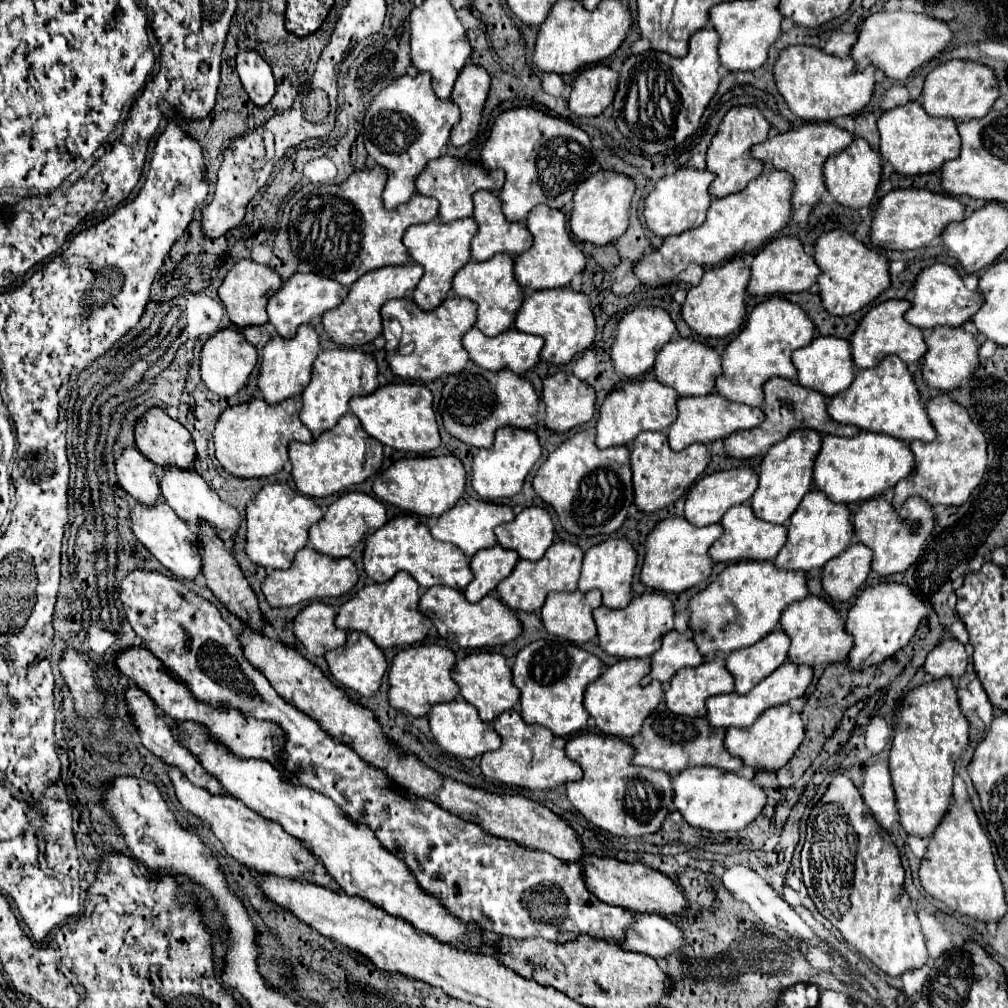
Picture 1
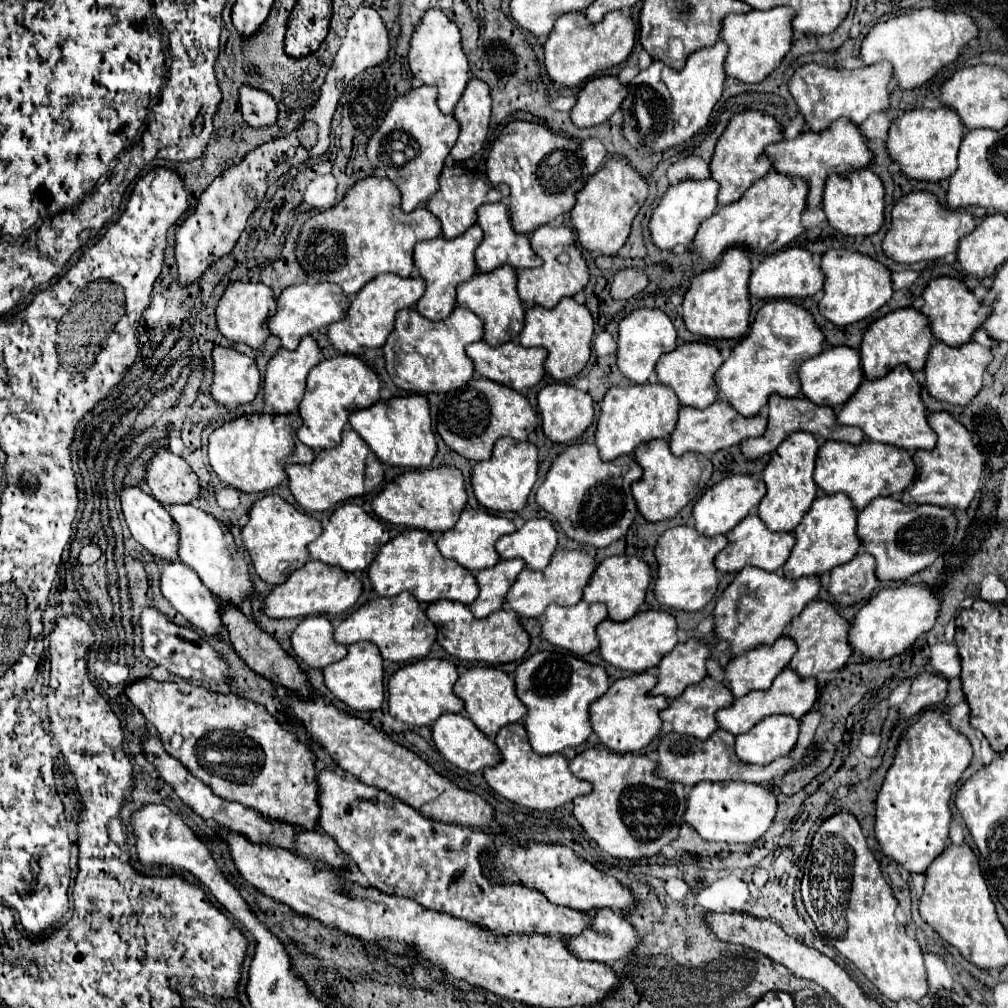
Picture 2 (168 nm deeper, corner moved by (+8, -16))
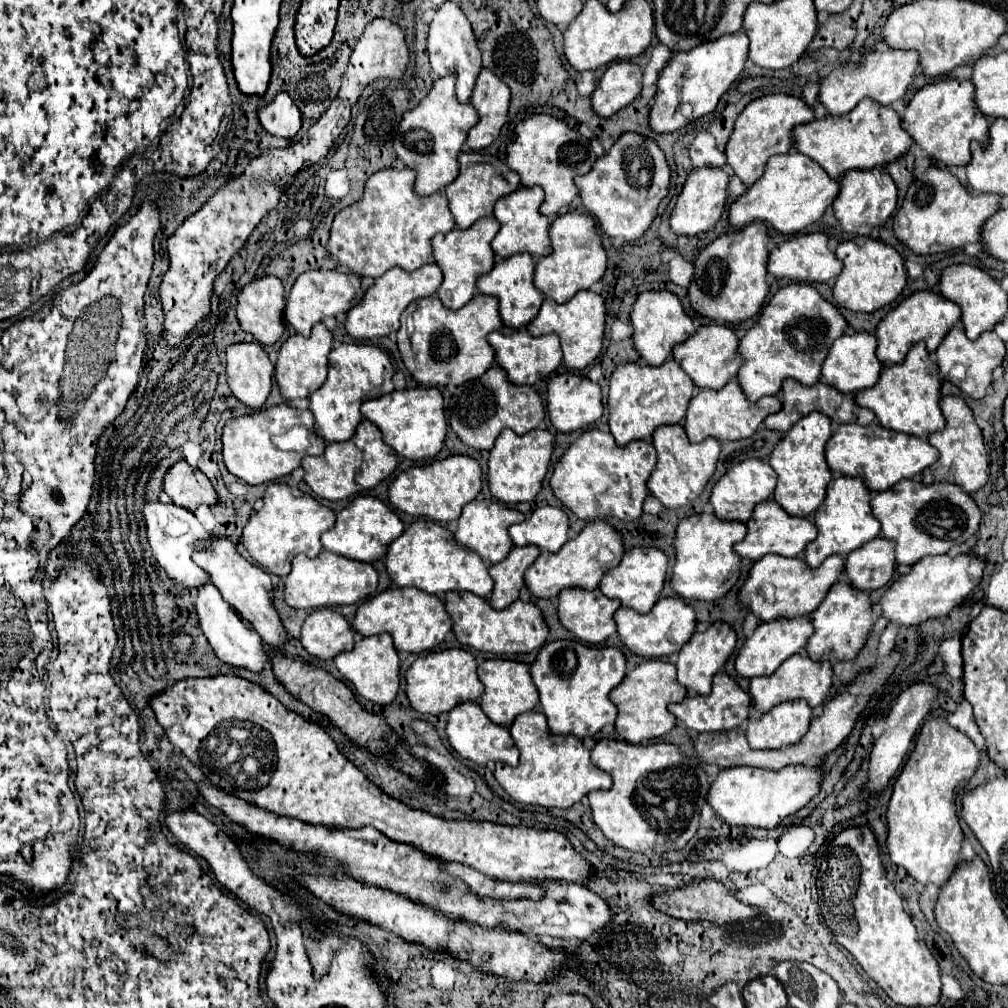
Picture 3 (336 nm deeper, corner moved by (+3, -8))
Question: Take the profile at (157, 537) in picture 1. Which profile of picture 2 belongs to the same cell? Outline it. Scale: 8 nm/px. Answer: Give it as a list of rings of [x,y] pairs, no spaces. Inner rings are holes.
[[[158,560],[156,564],[162,566],[162,574],[160,574],[160,590],[164,594],[164,598],[194,626],[202,628],[206,634],[218,634],[222,622],[220,622],[220,602],[216,600],[216,596],[202,584],[200,576],[186,564],[182,564],[180,560],[176,560],[174,564],[166,564],[166,560]]]

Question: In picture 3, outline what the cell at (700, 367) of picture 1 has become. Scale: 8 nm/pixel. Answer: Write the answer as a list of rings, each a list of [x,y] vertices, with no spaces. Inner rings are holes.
[[[707,324],[701,326],[687,342],[677,344],[673,348],[675,362],[681,364],[681,368],[691,376],[697,388],[723,388],[729,380],[737,376],[737,370],[741,368],[741,356],[739,356],[739,338],[735,332],[725,324]]]

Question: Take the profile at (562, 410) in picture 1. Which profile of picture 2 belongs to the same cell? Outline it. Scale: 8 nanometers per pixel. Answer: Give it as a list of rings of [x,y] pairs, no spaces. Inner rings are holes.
[[[550,384],[538,392],[542,430],[552,442],[570,442],[594,420],[592,398],[568,384]]]

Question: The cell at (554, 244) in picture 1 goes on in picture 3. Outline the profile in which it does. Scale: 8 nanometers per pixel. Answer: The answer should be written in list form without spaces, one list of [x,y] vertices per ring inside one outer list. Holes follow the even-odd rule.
[[[567,212],[557,218],[549,228],[553,254],[539,258],[535,266],[535,286],[551,300],[563,304],[571,300],[579,290],[591,288],[599,282],[607,270],[607,254],[603,240],[595,228],[595,220],[585,212]]]

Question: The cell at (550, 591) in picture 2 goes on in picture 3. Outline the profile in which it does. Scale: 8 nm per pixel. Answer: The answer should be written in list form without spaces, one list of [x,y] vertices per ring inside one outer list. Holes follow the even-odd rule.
[[[605,520],[589,522],[575,538],[571,538],[559,552],[541,552],[539,558],[525,572],[525,584],[537,598],[553,598],[563,588],[579,586],[583,590],[595,590],[605,572],[621,562],[625,554],[623,536]]]

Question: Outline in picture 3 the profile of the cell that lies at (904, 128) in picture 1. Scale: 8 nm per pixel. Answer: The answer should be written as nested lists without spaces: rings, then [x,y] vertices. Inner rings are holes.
[[[939,80],[923,86],[909,102],[903,114],[903,128],[933,160],[945,166],[965,166],[969,162],[971,142],[987,146],[989,120],[975,104],[975,86],[971,80]]]

